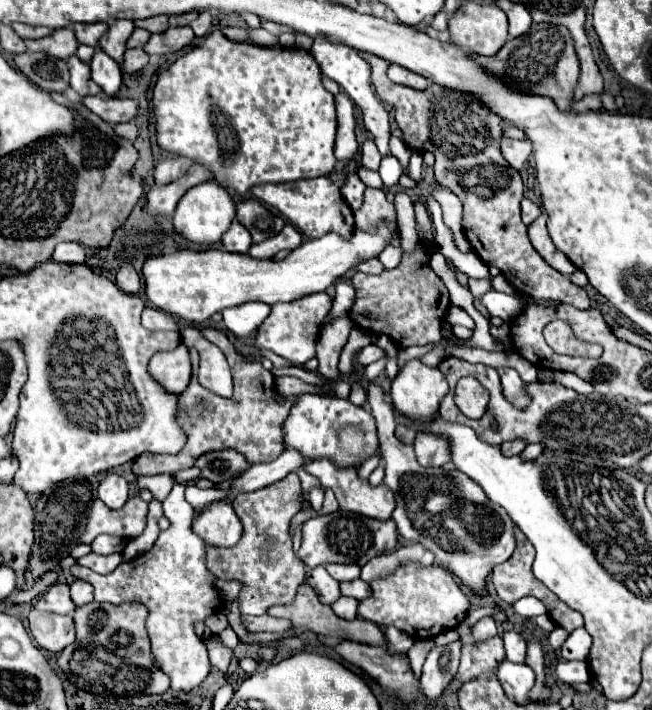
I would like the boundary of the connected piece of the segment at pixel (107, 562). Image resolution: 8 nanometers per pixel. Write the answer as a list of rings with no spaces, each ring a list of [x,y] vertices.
[[[87,554],[87,556],[83,556],[83,558],[79,558],[77,560],[81,566],[87,566],[87,568],[91,568],[93,572],[97,572],[97,574],[109,574],[109,572],[113,572],[115,568],[117,568],[117,564],[119,564],[119,554],[109,554],[109,556],[99,556],[99,554]]]

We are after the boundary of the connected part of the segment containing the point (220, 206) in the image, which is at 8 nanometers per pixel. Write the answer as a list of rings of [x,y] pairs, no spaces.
[[[209,180],[185,192],[185,196],[181,198],[181,202],[173,212],[173,226],[175,226],[175,232],[181,234],[185,240],[201,246],[213,246],[229,230],[233,218],[235,218],[235,204],[229,192],[223,186],[217,186],[217,182]]]

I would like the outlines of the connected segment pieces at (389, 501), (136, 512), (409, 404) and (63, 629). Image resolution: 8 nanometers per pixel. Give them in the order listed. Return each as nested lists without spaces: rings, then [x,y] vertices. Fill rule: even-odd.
[[[309,462],[309,464],[303,464],[303,470],[313,474],[315,478],[319,478],[323,488],[331,488],[335,492],[341,510],[359,512],[367,518],[375,518],[375,520],[381,520],[381,522],[389,520],[391,512],[395,510],[393,492],[385,484],[373,488],[373,486],[369,486],[367,480],[359,480],[357,470],[335,470],[335,466],[329,466],[329,462]]]
[[[133,496],[121,510],[109,510],[105,502],[97,498],[87,512],[87,524],[79,540],[83,544],[91,544],[91,540],[99,534],[111,534],[127,540],[141,536],[147,526],[147,506],[149,504],[145,500]]]
[[[411,360],[399,370],[397,378],[391,382],[389,396],[391,396],[395,410],[401,416],[405,416],[417,424],[419,422],[429,424],[429,422],[433,422],[433,418],[437,418],[439,404],[441,404],[443,396],[447,394],[447,390],[449,390],[449,386],[447,386],[447,382],[437,366],[433,368],[433,366],[425,366],[421,360]]]
[[[29,612],[29,630],[35,642],[49,652],[61,652],[75,642],[75,622],[71,616],[57,616],[51,612]]]

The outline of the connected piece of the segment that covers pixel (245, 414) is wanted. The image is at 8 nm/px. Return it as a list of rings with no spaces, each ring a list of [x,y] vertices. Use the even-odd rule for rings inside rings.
[[[203,328],[201,332],[213,344],[223,344],[223,354],[231,366],[233,384],[235,384],[233,396],[221,398],[199,386],[199,382],[197,382],[199,356],[197,356],[197,350],[191,348],[189,354],[191,354],[191,364],[193,364],[193,376],[191,376],[187,390],[179,396],[179,410],[177,410],[177,422],[187,434],[187,444],[177,454],[149,454],[149,452],[141,454],[131,464],[131,470],[137,476],[141,476],[141,474],[175,474],[179,470],[191,468],[193,462],[199,458],[199,454],[205,454],[209,450],[235,448],[251,464],[273,462],[285,450],[285,446],[281,446],[281,422],[283,422],[285,414],[289,414],[289,402],[293,402],[293,398],[289,396],[283,402],[279,402],[275,396],[273,374],[269,370],[265,370],[259,360],[239,354],[235,350],[233,342],[223,332],[219,332],[215,328]]]

